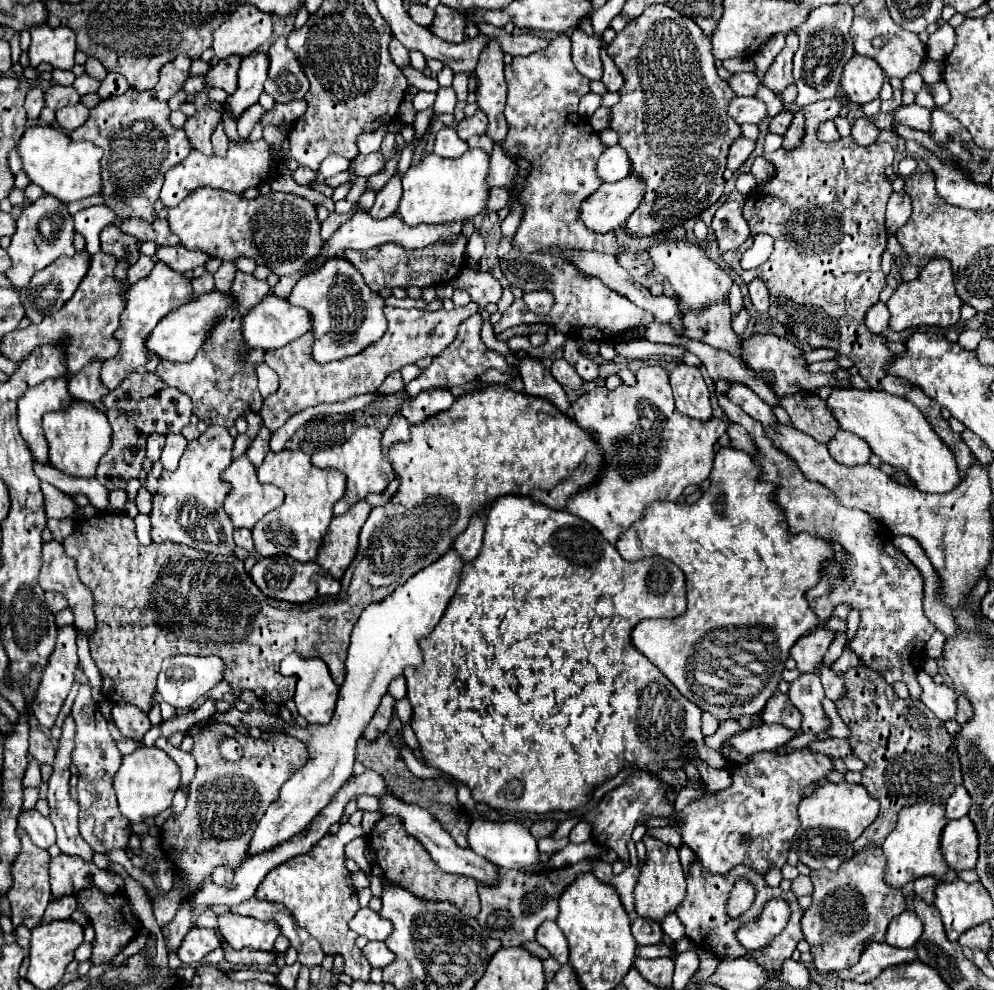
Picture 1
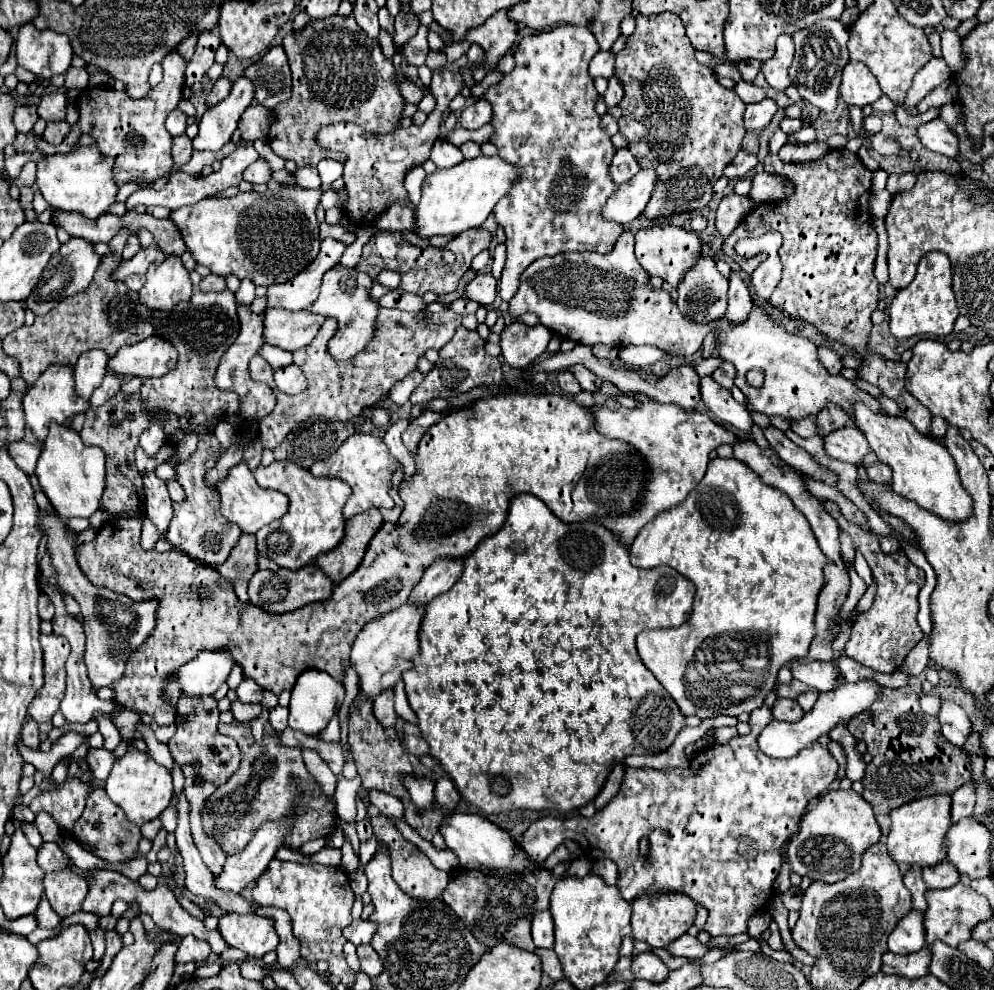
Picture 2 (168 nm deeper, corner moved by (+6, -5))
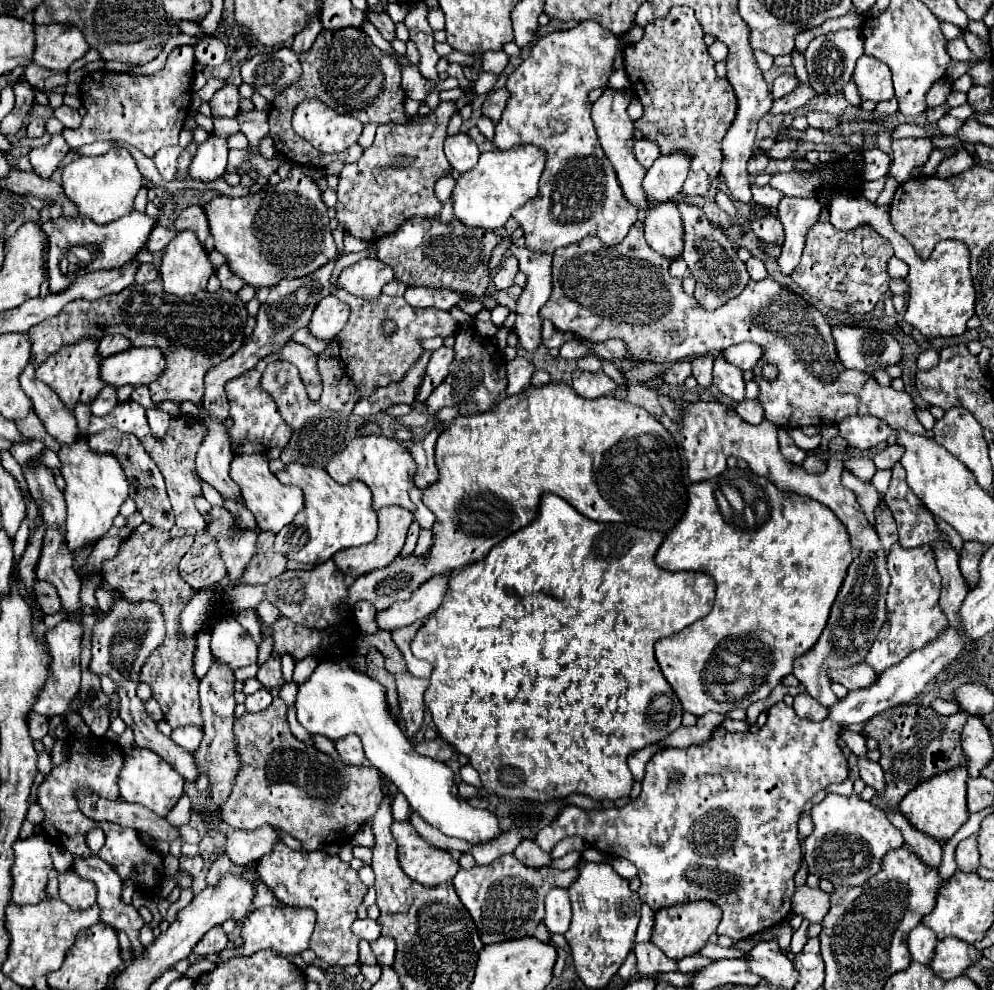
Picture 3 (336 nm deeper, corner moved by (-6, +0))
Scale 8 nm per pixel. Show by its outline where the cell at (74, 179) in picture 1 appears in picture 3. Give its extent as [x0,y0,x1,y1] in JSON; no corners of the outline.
[62,148,144,224]

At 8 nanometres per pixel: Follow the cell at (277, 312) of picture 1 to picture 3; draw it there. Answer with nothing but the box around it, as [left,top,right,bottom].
[308,294,350,340]

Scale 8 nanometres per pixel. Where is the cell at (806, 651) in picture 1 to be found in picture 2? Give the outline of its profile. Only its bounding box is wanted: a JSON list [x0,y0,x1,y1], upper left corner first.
[790,661,840,691]

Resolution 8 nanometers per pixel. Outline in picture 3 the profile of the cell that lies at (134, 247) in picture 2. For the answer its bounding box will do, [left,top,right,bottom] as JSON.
[146,226,176,252]

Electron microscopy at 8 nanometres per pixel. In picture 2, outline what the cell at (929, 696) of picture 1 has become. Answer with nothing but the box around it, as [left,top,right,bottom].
[936,699,972,747]

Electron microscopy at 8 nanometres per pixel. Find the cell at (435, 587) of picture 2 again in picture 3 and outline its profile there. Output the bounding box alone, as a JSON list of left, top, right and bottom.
[376,574,448,630]

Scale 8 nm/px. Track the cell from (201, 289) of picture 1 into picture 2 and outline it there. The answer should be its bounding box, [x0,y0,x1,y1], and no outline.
[198,273,226,291]

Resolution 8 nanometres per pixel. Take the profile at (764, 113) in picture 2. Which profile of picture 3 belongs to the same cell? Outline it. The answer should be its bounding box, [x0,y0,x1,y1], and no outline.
[770,84,814,114]

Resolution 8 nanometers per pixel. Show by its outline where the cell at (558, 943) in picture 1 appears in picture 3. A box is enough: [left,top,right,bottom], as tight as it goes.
[546,888,570,934]

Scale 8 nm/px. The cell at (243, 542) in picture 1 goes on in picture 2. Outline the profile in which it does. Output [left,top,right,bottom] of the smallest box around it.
[218,535,256,581]

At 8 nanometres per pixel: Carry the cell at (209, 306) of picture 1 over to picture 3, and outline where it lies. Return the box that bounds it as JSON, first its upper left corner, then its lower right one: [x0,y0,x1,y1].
[100,348,166,386]

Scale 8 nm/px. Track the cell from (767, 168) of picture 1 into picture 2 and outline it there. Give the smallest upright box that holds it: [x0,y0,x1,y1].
[750,173,792,203]

